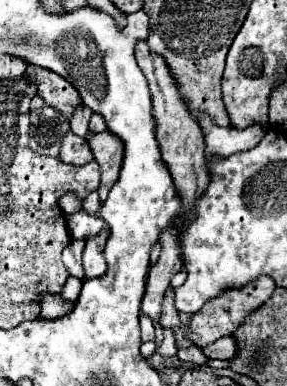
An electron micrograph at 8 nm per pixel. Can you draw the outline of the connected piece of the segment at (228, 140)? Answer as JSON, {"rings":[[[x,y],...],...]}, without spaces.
{"rings":[[[200,111],[198,113],[198,123],[204,129],[204,139],[206,139],[206,155],[222,155],[228,157],[238,151],[248,151],[266,133],[266,125],[252,125],[248,129],[236,129],[236,127],[218,127],[210,121],[210,117]]]}

